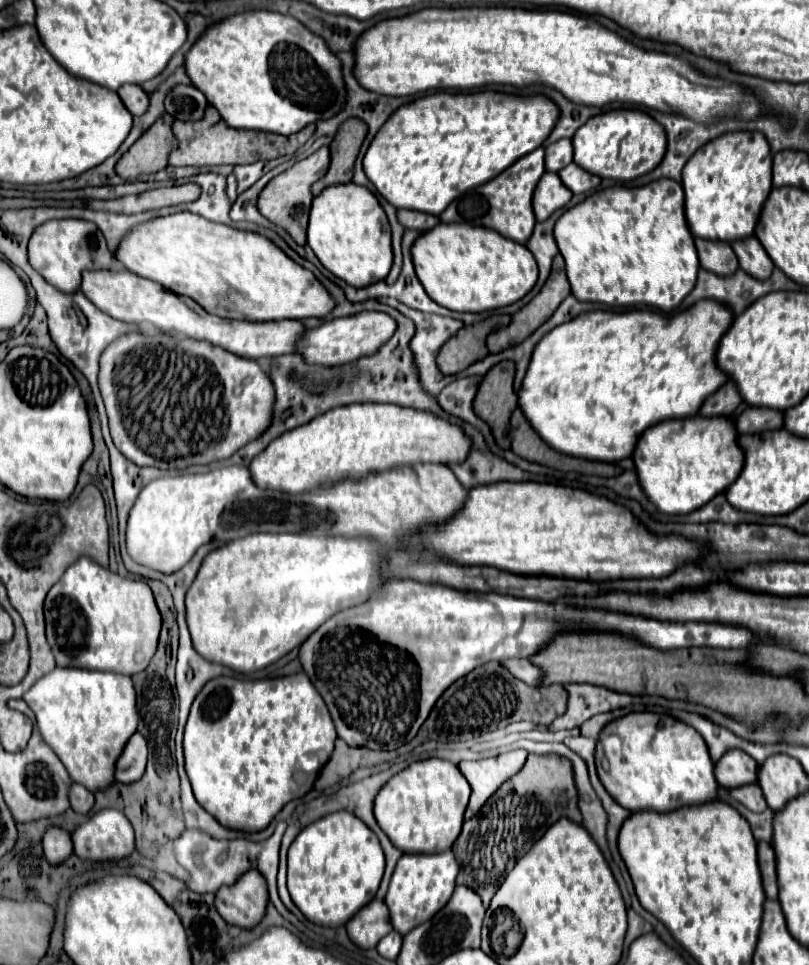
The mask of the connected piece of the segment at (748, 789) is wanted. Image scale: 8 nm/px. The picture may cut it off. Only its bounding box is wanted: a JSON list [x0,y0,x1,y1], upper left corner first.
[728,785,768,813]

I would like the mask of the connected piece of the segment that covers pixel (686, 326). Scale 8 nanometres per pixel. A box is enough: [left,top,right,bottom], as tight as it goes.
[518,301,732,463]

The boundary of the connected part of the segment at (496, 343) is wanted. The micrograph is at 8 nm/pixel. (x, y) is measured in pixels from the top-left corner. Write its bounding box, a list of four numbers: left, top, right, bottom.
[486,255,570,353]

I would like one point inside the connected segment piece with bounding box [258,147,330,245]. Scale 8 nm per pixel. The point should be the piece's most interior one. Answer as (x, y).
(286, 200)

